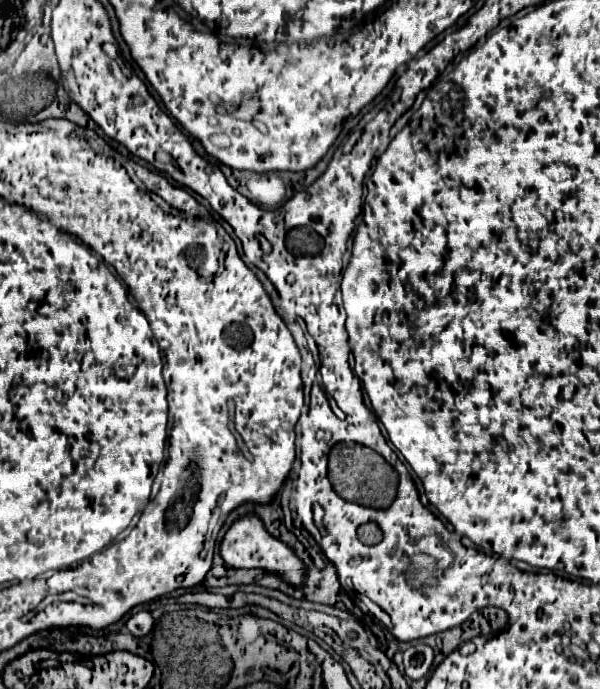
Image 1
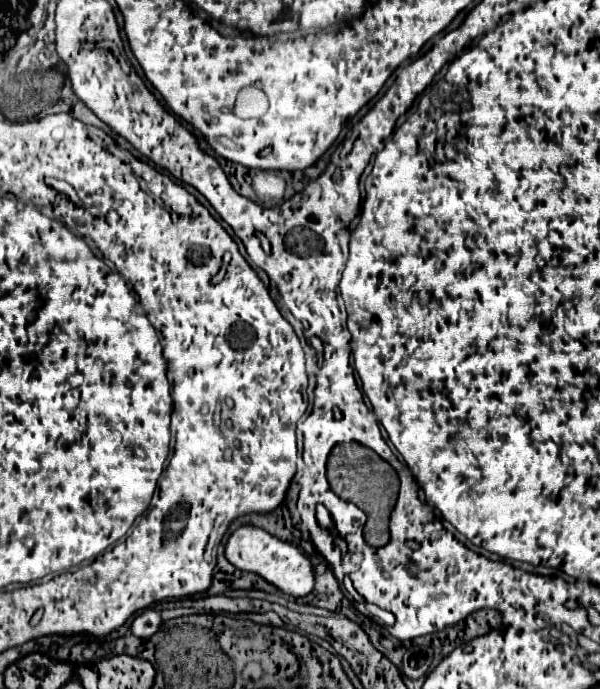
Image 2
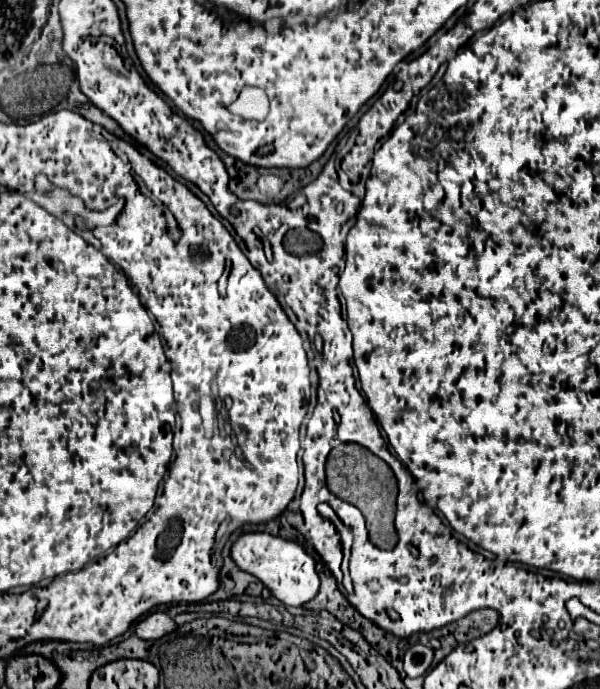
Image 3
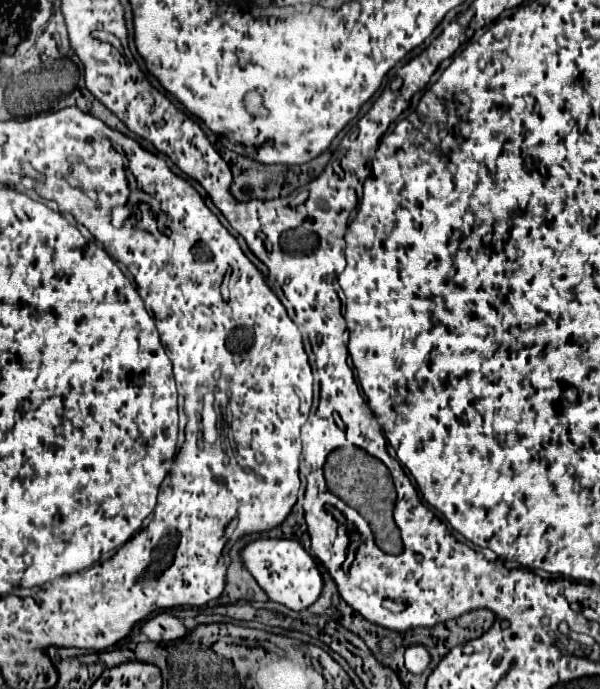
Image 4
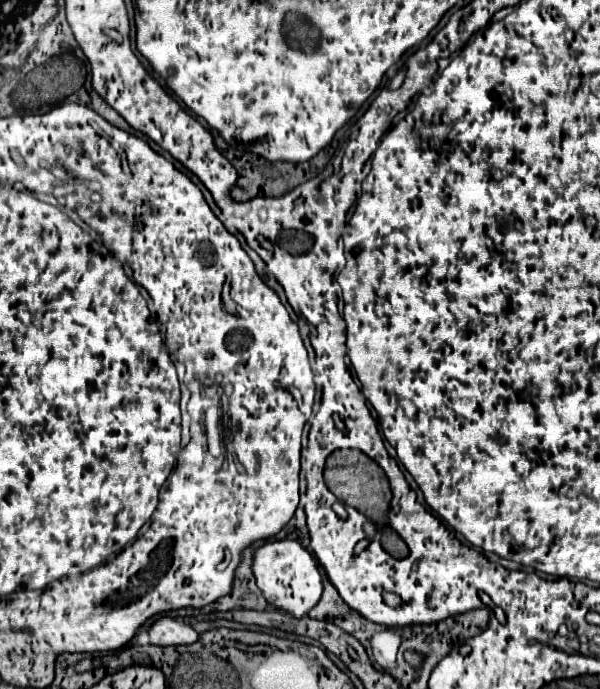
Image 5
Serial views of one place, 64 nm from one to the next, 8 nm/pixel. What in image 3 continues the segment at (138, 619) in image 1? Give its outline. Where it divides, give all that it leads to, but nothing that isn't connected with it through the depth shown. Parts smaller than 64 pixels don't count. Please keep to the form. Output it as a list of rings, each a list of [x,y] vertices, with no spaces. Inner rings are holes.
[[[166,612],[148,614],[136,626],[136,634],[144,640],[158,640],[162,636],[168,636],[168,634],[176,632],[176,630],[178,630],[178,624]]]

